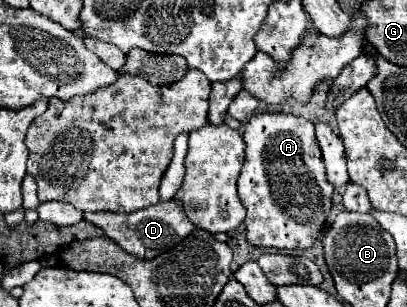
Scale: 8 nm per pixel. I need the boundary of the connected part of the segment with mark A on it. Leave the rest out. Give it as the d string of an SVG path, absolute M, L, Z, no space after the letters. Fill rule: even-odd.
M256 114L244 124L246 162L238 178L238 196L246 206L246 240L256 248L286 248L306 250L328 226L332 210L332 192L326 178L326 168L318 140L314 136L314 124L292 114Z

